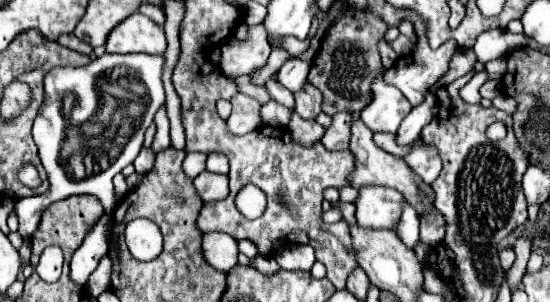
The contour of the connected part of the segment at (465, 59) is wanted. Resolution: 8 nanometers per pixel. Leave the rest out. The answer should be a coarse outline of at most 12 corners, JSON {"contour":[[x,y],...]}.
{"contour":[[470,48],[458,50],[450,60],[448,72],[436,86],[446,86],[468,74],[476,64]]}

